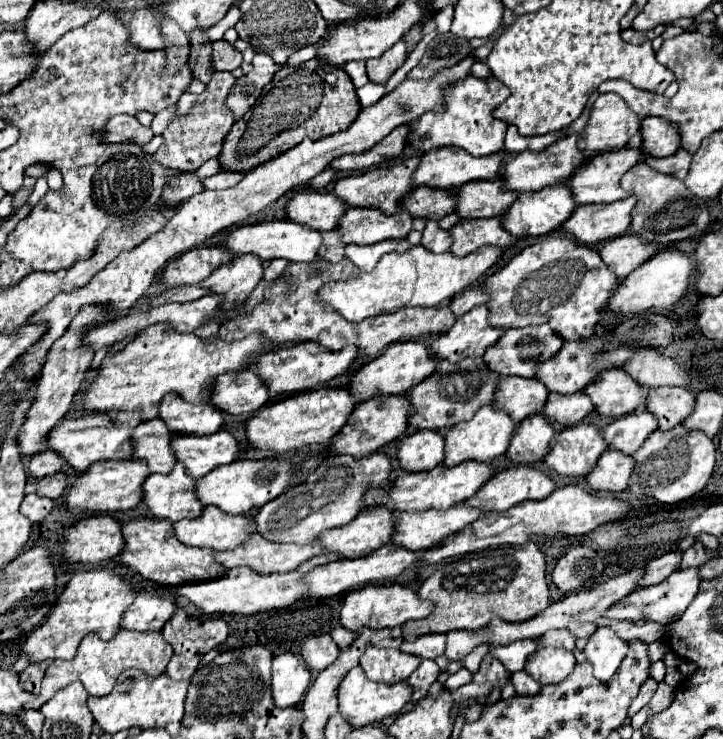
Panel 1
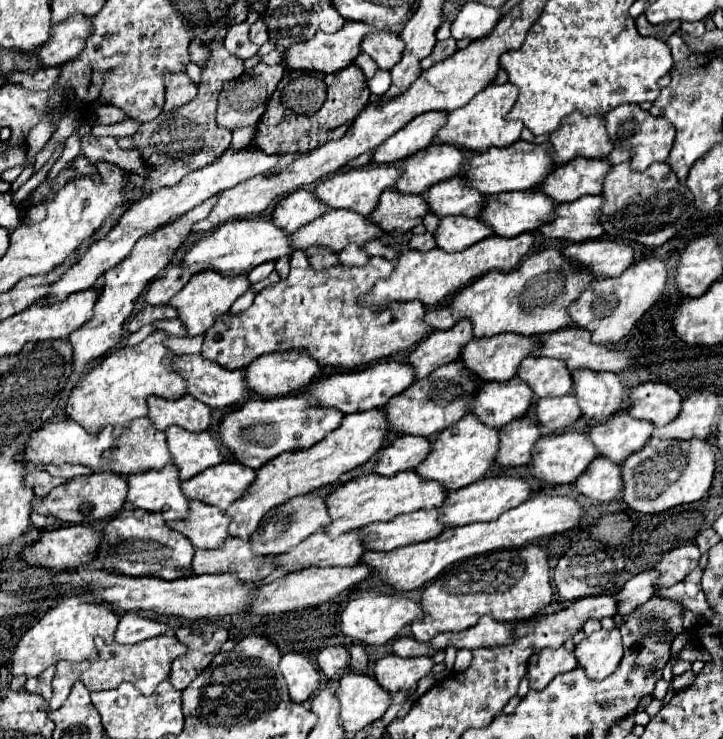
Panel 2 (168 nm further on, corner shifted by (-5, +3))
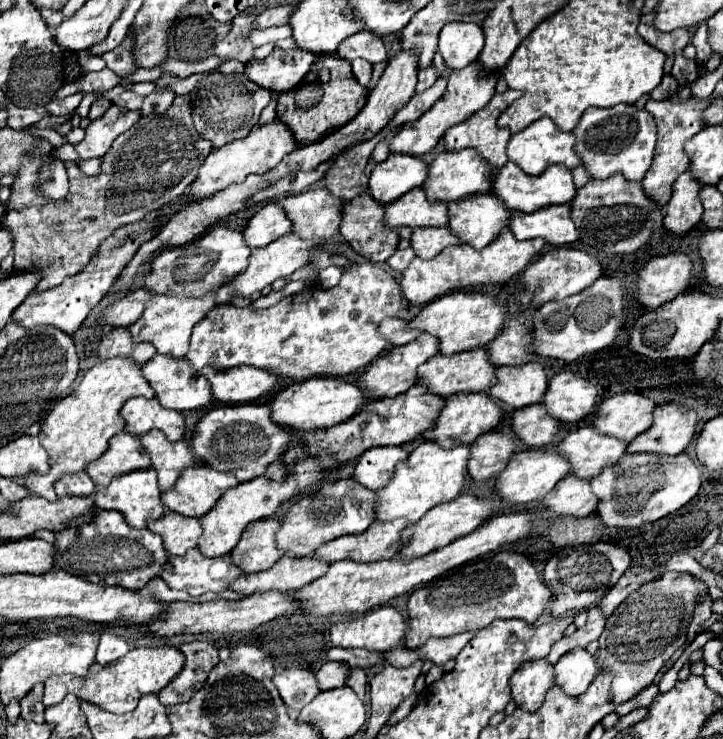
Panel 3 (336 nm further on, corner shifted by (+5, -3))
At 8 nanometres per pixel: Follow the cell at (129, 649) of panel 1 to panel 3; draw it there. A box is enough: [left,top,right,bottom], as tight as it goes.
[44,646,184,714]

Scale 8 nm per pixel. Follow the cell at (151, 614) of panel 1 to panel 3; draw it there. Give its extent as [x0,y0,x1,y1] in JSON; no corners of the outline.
[96,632,130,664]

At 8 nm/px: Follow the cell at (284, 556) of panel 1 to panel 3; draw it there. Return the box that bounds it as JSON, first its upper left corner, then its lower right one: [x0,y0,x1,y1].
[160,548,242,596]

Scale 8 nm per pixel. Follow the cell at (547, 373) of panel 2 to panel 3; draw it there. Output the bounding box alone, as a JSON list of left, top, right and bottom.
[490,362,548,408]

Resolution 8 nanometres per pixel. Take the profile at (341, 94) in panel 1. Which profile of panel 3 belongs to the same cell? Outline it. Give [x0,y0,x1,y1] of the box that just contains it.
[276,54,368,146]

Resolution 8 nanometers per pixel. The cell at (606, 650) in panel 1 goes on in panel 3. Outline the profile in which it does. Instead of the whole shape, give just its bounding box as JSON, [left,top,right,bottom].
[556,648,598,696]

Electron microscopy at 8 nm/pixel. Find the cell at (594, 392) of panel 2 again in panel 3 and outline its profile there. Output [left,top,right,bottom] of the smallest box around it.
[544,372,598,422]

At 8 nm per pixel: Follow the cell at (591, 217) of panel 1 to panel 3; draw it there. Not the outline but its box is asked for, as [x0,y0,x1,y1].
[510,204,578,246]

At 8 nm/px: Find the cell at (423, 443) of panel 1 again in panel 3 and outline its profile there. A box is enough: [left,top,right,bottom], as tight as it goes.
[354,446,408,490]

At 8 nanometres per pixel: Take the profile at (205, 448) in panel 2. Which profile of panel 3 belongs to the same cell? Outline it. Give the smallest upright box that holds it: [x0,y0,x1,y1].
[140,430,196,490]

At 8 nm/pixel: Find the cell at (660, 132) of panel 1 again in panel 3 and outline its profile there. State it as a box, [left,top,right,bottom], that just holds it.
[572,104,658,182]

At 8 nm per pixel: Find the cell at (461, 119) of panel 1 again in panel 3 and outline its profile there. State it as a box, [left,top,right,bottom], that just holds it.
[442,90,520,168]

